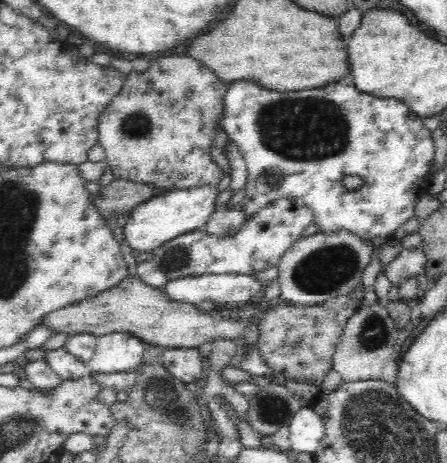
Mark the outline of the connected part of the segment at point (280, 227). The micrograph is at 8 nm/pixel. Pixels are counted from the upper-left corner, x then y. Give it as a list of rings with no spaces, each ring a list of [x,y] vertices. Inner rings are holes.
[[[282,197],[259,208],[249,216],[231,236],[218,237],[203,229],[177,236],[155,248],[152,261],[168,280],[202,274],[238,273],[254,275],[266,268],[276,267],[282,254],[295,242],[300,234],[314,221],[312,209],[302,199]]]

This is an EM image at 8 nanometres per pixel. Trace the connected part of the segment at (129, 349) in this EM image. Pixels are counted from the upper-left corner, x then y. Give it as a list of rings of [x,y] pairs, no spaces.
[[[114,332],[97,337],[95,351],[90,362],[86,363],[89,375],[113,374],[134,371],[145,359],[146,345],[125,332]]]

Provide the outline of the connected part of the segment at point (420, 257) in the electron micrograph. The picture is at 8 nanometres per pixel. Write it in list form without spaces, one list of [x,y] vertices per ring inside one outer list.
[[[420,246],[418,248],[405,248],[394,262],[384,268],[384,274],[391,285],[398,285],[403,280],[415,278],[424,273],[426,266],[426,253]]]

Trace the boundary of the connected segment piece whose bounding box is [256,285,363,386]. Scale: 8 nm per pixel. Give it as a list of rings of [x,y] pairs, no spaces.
[[[361,285],[358,286],[356,290],[353,290],[350,294],[336,296],[336,298],[328,298],[328,300],[326,300],[326,302],[322,302],[321,305],[294,306],[292,303],[281,303],[276,307],[269,308],[268,310],[264,311],[262,320],[259,322],[259,338],[256,343],[256,351],[259,352],[259,355],[262,357],[262,361],[264,361],[264,364],[270,367],[271,370],[275,371],[275,376],[284,376],[285,378],[290,378],[291,380],[295,380],[296,382],[321,386],[324,378],[328,374],[328,371],[333,369],[333,354],[338,348],[338,344],[340,344],[345,322],[355,313],[355,310],[361,306],[362,300],[363,287]]]

